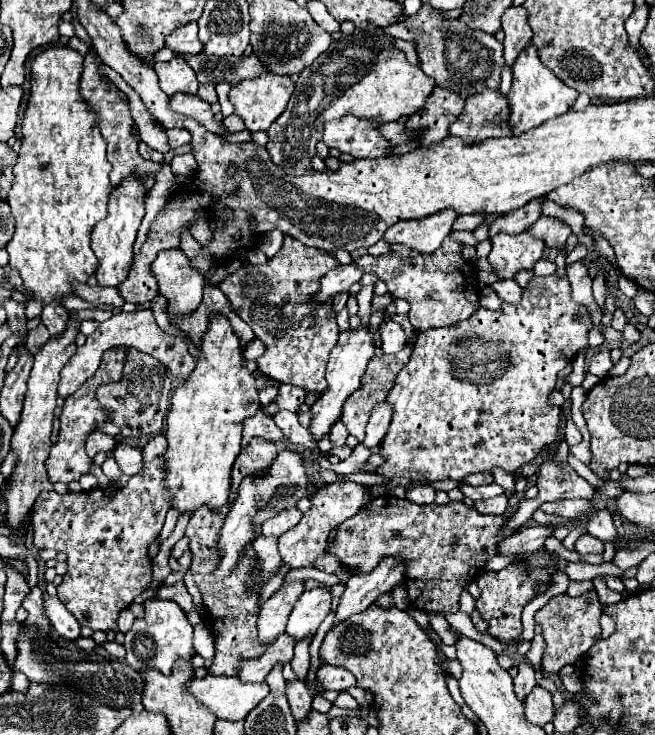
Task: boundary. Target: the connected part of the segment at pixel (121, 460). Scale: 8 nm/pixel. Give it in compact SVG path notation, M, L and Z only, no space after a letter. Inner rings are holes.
M118 443L112 455L114 455L118 467L120 467L126 475L132 477L132 475L140 473L140 469L142 469L142 453L140 453L140 449L130 447L130 445L126 445L126 443Z

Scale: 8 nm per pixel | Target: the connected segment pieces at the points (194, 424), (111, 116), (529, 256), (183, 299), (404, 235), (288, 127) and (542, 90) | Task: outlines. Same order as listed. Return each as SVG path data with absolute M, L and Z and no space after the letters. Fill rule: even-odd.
M212 313L208 333L200 339L198 363L182 385L178 385L170 399L168 409L168 451L166 483L174 493L172 507L180 513L196 511L202 505L220 509L228 503L230 471L240 453L242 423L260 409L256 391L256 379L242 365L240 339L230 327L230 321L222 313Z
M88 53L84 57L84 73L82 73L82 83L80 83L82 89L80 91L82 91L82 97L88 99L90 109L94 109L100 115L100 133L102 133L102 137L108 143L108 161L112 163L110 183L116 187L130 173L140 173L140 175L148 177L146 185L148 185L148 189L152 189L154 175L158 173L160 163L146 161L146 159L142 159L138 155L138 139L134 135L134 119L130 115L130 107L128 107L128 103L118 93L114 93L114 91L108 89L100 65L104 65L104 61L96 53Z
M528 231L518 235L498 233L492 239L492 251L488 261L500 275L500 279L512 279L520 269L532 269L544 255L544 241L538 241Z
M182 249L162 251L152 263L152 273L160 285L160 295L168 299L168 321L176 327L176 317L188 317L198 309L206 279L190 267Z
M446 209L444 213L436 213L432 217L400 221L384 233L384 239L388 243L404 243L420 253L432 253L450 235L454 221L456 211Z
M376 25L364 27L364 29L356 27L352 35L342 35L340 39L336 39L328 47L328 51L324 51L312 65L308 65L300 73L286 111L268 129L270 141L268 141L266 149L272 155L274 163L292 165L290 169L300 171L300 173L306 173L308 169L312 169L310 157L316 155L316 143L322 139L324 123L338 119L344 113L354 113L356 117L380 119L382 123L390 123L390 121L398 121L402 115L416 113L416 109L420 109L424 105L424 101L428 99L428 95L432 93L436 83L418 65L408 63L404 57L404 51L396 49L392 43L394 43L394 37L386 35Z
M530 43L524 53L518 55L516 63L512 65L512 87L508 93L508 101L510 101L510 125L514 129L514 135L522 135L528 129L542 125L544 121L558 117L562 113L566 113L570 109L570 105L574 103L574 99L578 97L578 93L574 89L570 89L568 85L564 85L538 57L538 49L534 47L534 43Z

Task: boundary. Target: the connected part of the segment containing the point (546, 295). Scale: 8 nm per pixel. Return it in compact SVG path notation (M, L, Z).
M534 277L524 287L522 301L516 305L502 303L498 311L480 307L470 319L454 327L418 333L410 363L398 373L396 385L388 393L388 403L394 407L390 429L382 441L382 455L388 461L378 469L380 475L392 477L386 485L388 491L396 485L404 485L406 489L416 487L418 483L412 483L412 479L460 481L472 473L488 473L492 467L514 473L562 441L558 427L562 409L550 405L548 395L554 391L558 373L578 351L588 347L588 331L592 329L588 309L576 305L570 293L568 277Z

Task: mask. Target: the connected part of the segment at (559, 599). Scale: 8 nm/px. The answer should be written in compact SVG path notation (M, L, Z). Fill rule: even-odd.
M594 589L580 597L570 597L566 593L556 595L536 613L536 623L542 625L542 635L546 641L546 651L542 657L542 667L546 673L556 675L564 665L574 665L576 659L580 659L594 645L596 637L602 633L600 613L602 605Z

